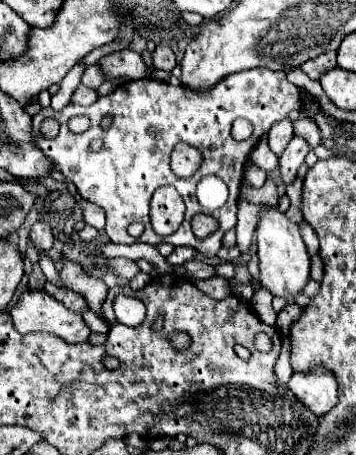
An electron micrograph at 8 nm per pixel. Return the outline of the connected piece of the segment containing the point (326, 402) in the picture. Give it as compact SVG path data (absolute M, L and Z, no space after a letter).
M322 368L308 374L292 374L288 388L316 416L324 416L332 406L336 406L338 400L336 380L332 380L332 374Z

